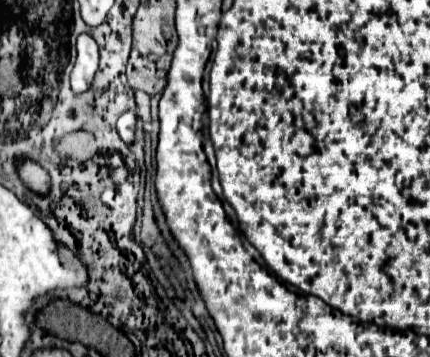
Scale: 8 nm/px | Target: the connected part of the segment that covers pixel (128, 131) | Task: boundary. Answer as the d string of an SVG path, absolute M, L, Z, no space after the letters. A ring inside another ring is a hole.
M126 111L118 119L118 133L120 133L122 141L130 143L134 139L134 123L136 123L136 111Z

